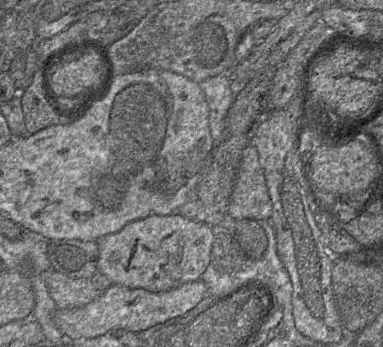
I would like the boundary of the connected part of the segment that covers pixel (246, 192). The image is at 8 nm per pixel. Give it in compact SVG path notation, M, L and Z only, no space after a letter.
M251 143L242 152L228 214L234 220L263 220L269 219L272 214L272 203L258 151Z

